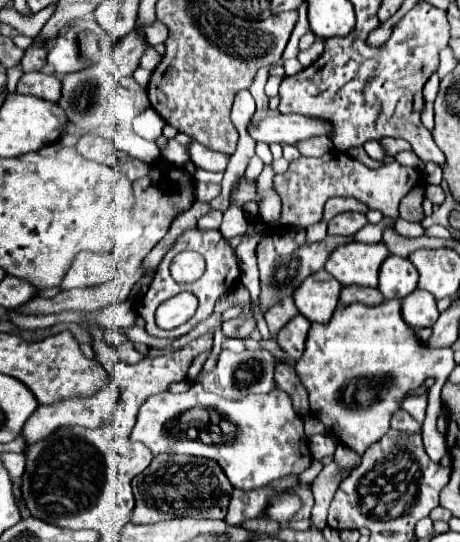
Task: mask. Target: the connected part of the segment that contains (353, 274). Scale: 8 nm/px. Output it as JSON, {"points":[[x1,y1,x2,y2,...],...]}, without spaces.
{"points":[[383,241,379,243,347,243,337,247,325,269,341,285,363,285,377,287,377,275,383,261,389,257,389,249]]}

